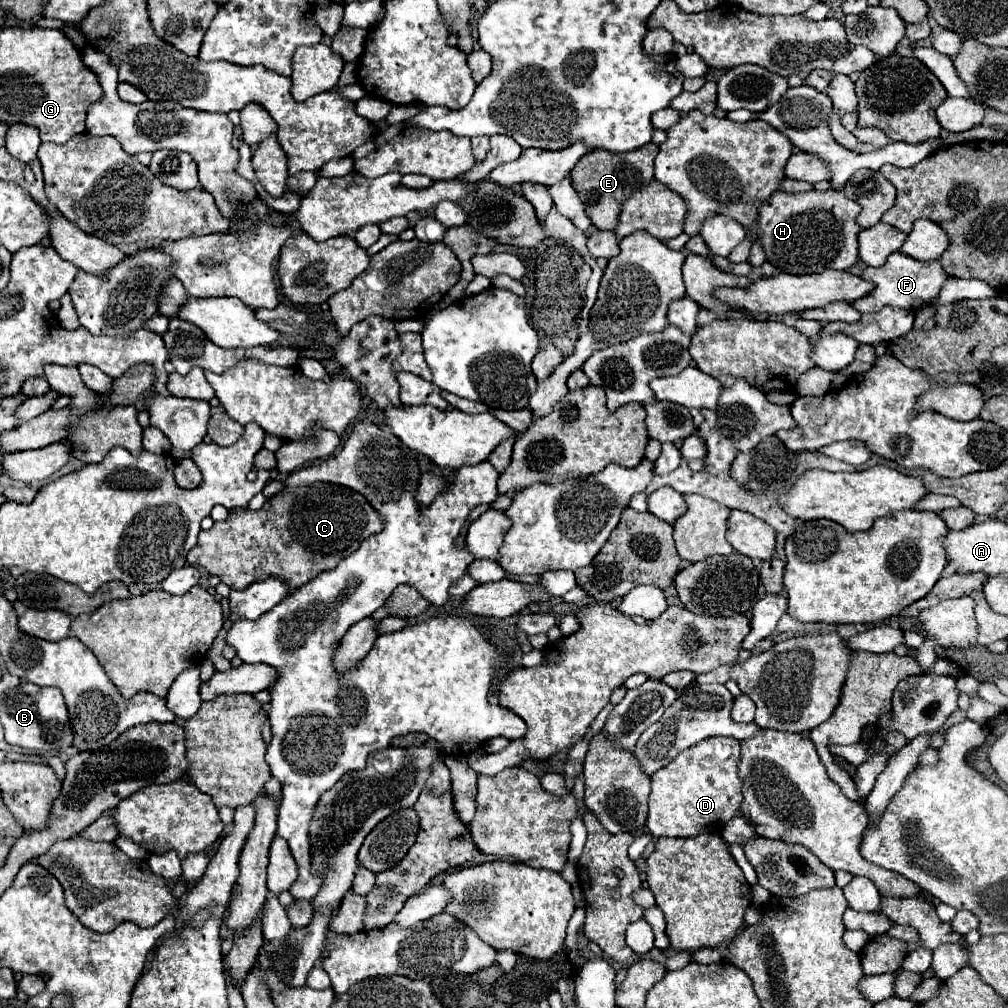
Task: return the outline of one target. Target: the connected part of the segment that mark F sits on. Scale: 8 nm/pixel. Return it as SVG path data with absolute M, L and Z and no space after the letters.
M894 252L884 266L880 268L866 268L862 273L862 278L874 283L874 290L852 302L852 308L858 310L860 314L864 312L878 312L882 310L884 306L896 306L896 308L906 308L906 310L918 310L926 304L930 304L930 300L934 296L938 296L944 280L948 278L944 268L940 266L938 260L934 262L926 262L926 264L920 264L918 260L902 254L902 252Z

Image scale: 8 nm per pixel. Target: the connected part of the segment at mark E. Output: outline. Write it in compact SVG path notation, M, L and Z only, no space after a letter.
M646 144L646 148L638 148L634 152L624 152L624 154L610 154L610 152L588 152L584 154L574 170L570 172L572 176L572 186L578 192L580 200L586 206L586 214L592 220L592 224L598 230L614 230L618 222L618 214L622 208L622 202L648 184L654 178L654 158L658 154L656 144Z

